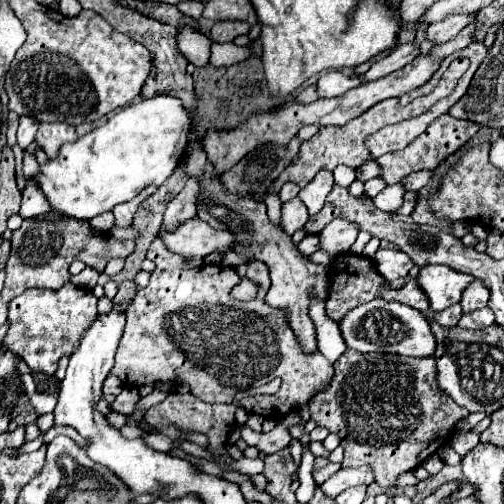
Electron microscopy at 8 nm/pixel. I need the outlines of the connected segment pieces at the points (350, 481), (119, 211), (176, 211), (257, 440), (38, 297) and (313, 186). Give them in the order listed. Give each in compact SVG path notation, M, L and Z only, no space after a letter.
M360 466L360 468L340 468L336 474L332 474L322 486L320 490L324 492L324 496L328 498L336 498L340 492L344 492L346 488L350 486L356 486L356 484L364 484L368 486L370 482L374 482L374 474L368 466Z
M153 185L149 186L142 190L142 192L140 192L140 194L132 200L116 205L112 210L115 217L115 225L122 228L128 228L131 225L133 216L136 213L140 203L150 195L154 194L154 190L157 190L157 187Z
M188 180L184 190L172 202L168 202L168 208L164 212L164 220L160 226L162 232L172 232L180 224L184 224L184 220L190 220L196 216L198 192L200 192L200 184L196 180Z
M296 412L288 414L282 424L278 424L276 428L272 428L268 434L256 434L252 432L250 428L242 426L242 440L248 444L248 446L256 446L262 454L276 454L284 448L290 446L290 432L288 432L288 426L290 424L296 424L300 420L300 416Z
M64 284L60 290L44 290L44 288L28 288L10 302L10 328L4 338L4 344L20 356L30 370L52 376L58 368L58 360L62 356L72 356L80 346L80 336L84 328L96 320L96 296L92 290L78 288L74 284Z
M320 172L316 174L316 178L304 186L298 194L298 198L308 206L308 214L310 214L310 220L316 212L320 212L320 208L324 206L324 198L328 196L328 192L332 190L334 186L334 180L332 180L332 172Z

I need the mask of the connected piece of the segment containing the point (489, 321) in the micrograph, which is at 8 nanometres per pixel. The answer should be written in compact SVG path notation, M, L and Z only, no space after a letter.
M486 306L482 310L476 310L476 312L470 312L470 314L464 314L462 320L458 322L462 328L472 328L472 330L484 330L488 326L494 324L494 312Z

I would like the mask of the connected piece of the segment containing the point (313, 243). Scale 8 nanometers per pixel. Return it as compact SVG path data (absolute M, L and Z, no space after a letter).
M308 234L308 236L298 244L298 248L300 248L300 252L302 252L304 256L314 254L314 252L320 248L320 238L318 238L318 234Z

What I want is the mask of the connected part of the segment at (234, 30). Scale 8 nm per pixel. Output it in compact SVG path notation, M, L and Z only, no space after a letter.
M224 20L224 22L216 22L210 30L210 40L212 42L232 42L236 36L240 34L248 34L250 32L250 24L242 22L242 20Z

